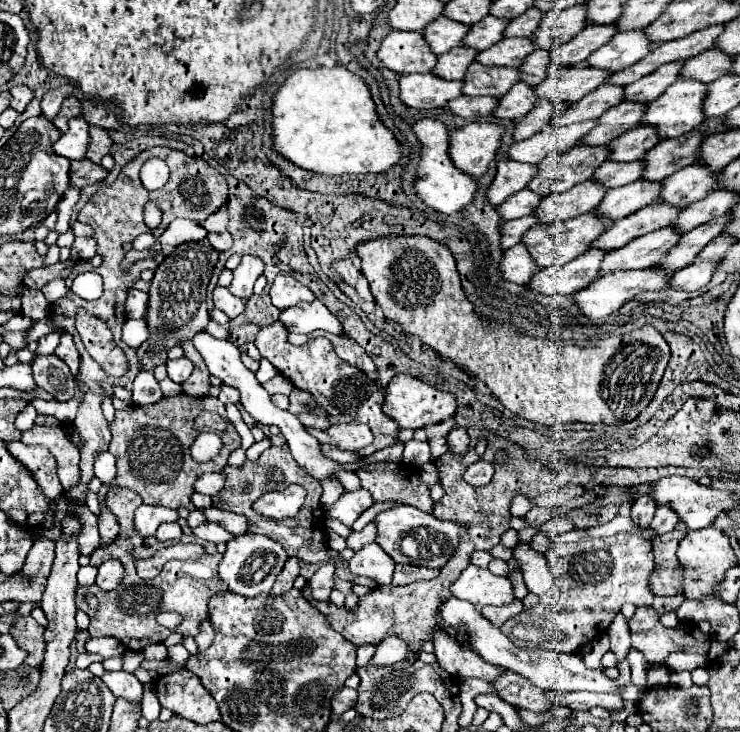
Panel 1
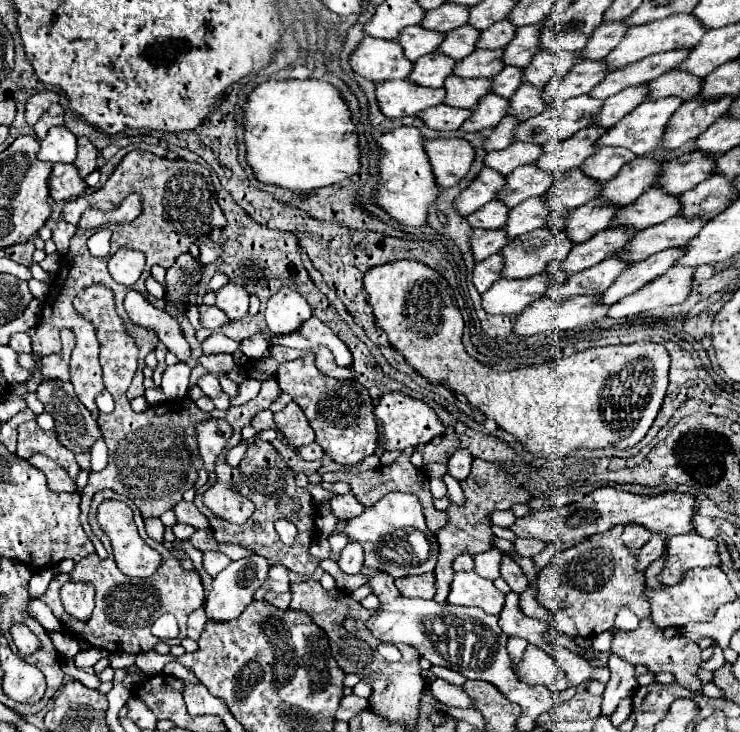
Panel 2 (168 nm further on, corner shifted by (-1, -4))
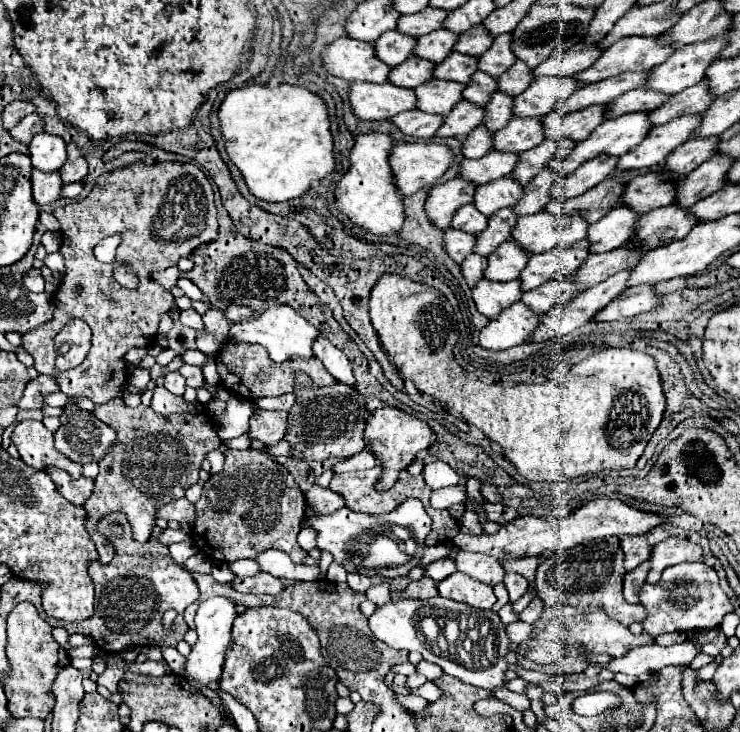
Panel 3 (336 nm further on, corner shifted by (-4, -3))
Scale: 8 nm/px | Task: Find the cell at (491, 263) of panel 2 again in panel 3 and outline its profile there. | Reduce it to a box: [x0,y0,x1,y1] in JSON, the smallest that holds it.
[462,253,486,289]

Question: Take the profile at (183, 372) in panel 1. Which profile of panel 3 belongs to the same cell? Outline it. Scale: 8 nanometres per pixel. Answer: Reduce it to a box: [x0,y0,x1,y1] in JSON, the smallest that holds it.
[164,371,186,395]

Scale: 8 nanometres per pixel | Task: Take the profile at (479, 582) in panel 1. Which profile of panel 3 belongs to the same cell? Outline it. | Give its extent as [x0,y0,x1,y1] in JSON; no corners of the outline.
[438,571,496,609]

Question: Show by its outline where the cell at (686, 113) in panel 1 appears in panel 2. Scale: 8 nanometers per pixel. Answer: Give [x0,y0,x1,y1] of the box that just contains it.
[597,98,679,156]

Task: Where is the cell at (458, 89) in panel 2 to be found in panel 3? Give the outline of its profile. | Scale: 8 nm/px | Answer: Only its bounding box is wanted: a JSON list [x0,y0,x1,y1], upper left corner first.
[416,79,464,115]

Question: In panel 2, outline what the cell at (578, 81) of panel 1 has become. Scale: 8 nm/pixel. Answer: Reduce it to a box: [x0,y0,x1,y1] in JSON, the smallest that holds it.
[507,84,547,122]

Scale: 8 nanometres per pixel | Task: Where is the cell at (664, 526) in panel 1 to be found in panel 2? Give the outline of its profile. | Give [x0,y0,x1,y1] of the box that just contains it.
[637,536,665,572]

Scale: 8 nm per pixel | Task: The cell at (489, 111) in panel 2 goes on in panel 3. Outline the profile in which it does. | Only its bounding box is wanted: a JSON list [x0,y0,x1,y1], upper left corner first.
[438,103,486,137]

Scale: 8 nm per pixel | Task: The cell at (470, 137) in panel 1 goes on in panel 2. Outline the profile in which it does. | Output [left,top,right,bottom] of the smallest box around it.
[423,138,473,188]

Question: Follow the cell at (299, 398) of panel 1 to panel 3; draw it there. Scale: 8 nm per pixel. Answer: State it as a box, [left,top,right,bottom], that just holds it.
[248,411,288,445]

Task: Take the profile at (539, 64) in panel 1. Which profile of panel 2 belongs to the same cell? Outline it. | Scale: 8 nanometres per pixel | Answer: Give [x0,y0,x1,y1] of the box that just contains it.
[491,68,519,96]

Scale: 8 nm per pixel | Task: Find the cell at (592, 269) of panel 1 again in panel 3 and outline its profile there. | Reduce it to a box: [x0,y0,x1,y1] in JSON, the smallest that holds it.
[472,279,522,319]

